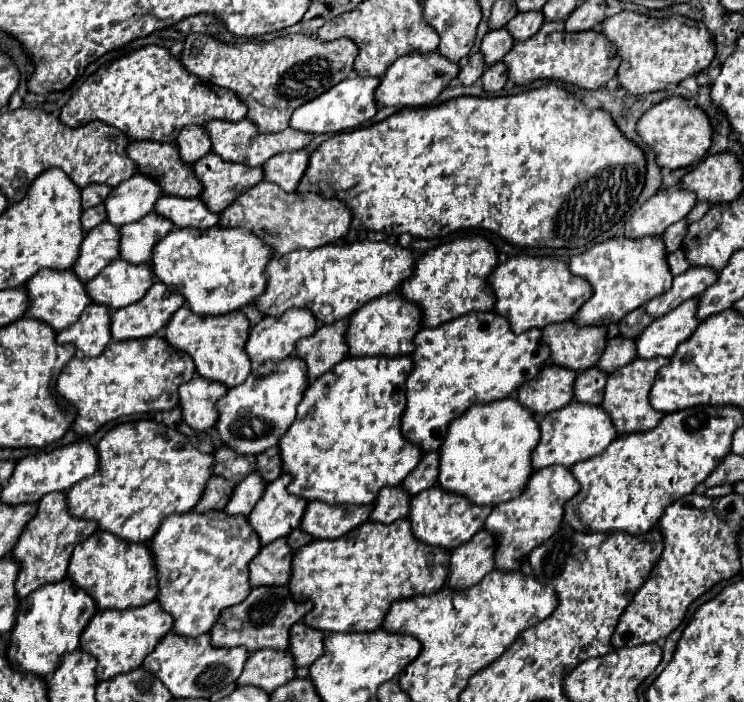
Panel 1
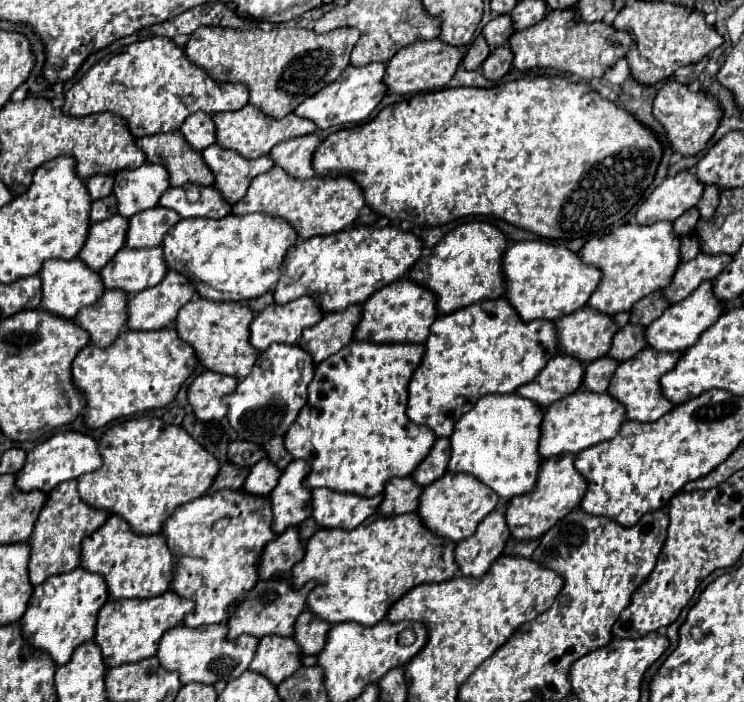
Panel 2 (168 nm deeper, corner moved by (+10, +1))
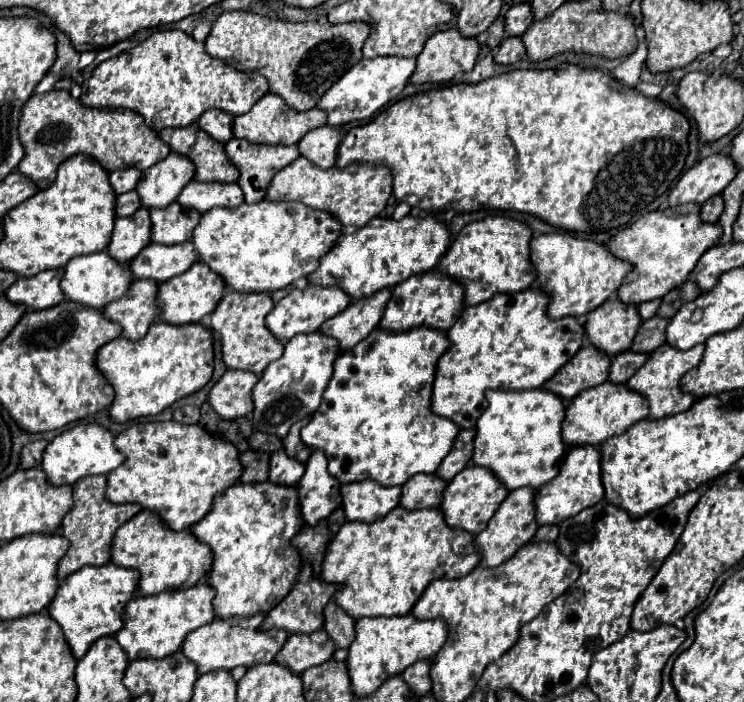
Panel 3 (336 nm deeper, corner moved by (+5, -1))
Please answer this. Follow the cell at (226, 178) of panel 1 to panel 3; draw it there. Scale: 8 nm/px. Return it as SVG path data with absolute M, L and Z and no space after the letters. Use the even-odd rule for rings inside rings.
M237 138L229 140L225 144L225 150L227 150L229 160L241 172L239 186L245 192L245 202L247 204L261 202L265 198L265 192L267 192L267 188L269 188L275 172L279 172L281 168L285 168L287 164L291 164L295 158L301 156L297 144L293 144L293 146L281 146L281 144L275 144L275 146L269 146L269 144L249 144L249 140L237 140Z

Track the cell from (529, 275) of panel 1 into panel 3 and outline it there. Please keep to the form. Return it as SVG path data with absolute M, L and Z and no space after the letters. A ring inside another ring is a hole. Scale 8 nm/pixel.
M541 234L531 240L531 262L539 272L539 286L551 294L549 304L549 316L551 318L563 318L563 316L585 316L599 304L603 304L607 298L611 298L623 278L633 270L633 266L627 264L627 260L621 260L613 256L607 246L575 238L571 234Z

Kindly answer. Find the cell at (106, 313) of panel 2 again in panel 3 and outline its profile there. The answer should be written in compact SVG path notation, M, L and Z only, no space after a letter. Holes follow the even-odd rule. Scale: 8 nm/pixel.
M135 280L123 298L103 310L109 320L121 324L123 338L141 340L147 334L157 318L157 288L155 280Z

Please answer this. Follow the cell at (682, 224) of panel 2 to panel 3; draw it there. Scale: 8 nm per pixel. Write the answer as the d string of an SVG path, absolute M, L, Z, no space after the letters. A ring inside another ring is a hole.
M717 194L717 196L709 198L709 200L703 204L703 208L701 208L701 218L703 218L705 222L717 222L719 216L721 216L721 212L723 212L723 194Z

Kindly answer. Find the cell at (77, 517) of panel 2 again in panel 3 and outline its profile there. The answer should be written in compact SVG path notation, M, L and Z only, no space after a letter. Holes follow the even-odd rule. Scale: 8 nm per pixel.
M87 476L85 480L79 480L73 492L75 506L73 510L63 518L61 534L71 542L65 558L59 564L59 578L77 572L83 566L103 566L111 560L111 544L117 528L133 518L133 514L141 512L141 504L113 504L105 496L107 488L107 476Z

